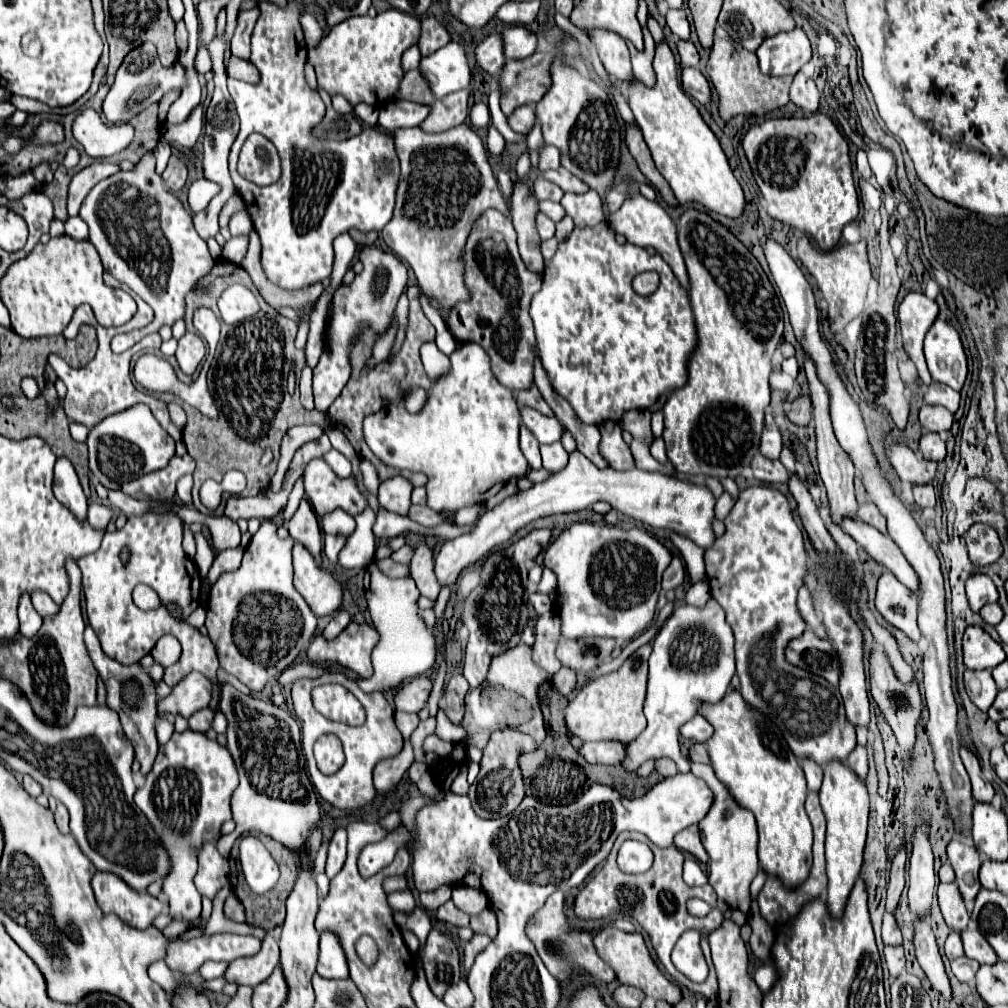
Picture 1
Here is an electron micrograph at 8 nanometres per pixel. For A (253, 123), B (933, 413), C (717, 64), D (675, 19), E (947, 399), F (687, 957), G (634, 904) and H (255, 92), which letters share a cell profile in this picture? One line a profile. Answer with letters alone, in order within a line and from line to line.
A H
B
C
D
E
F
G

